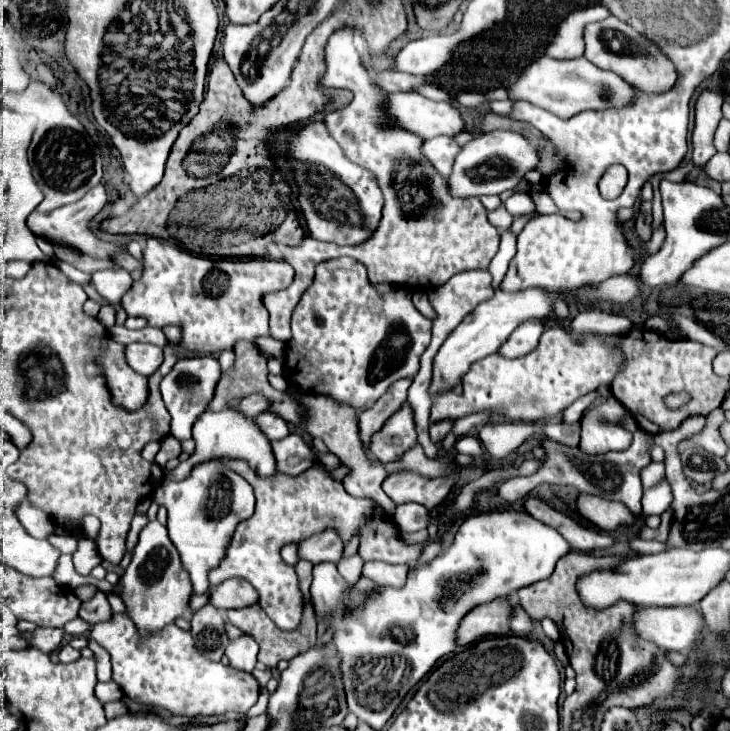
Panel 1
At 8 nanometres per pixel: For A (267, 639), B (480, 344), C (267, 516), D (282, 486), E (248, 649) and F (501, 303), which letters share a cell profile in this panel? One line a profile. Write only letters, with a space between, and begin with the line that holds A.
A
B F
C D
E

